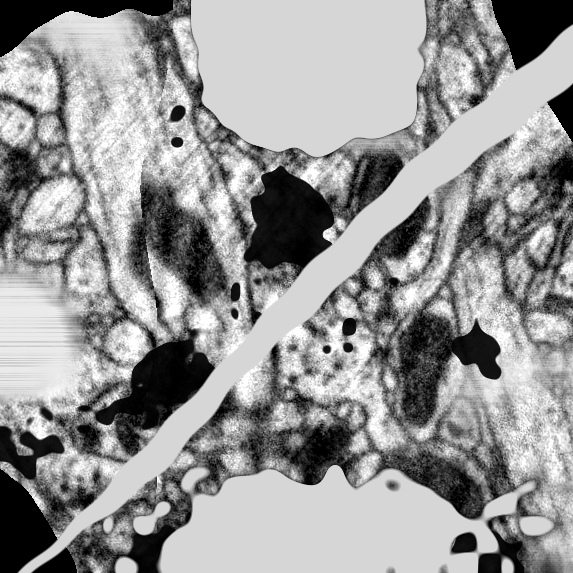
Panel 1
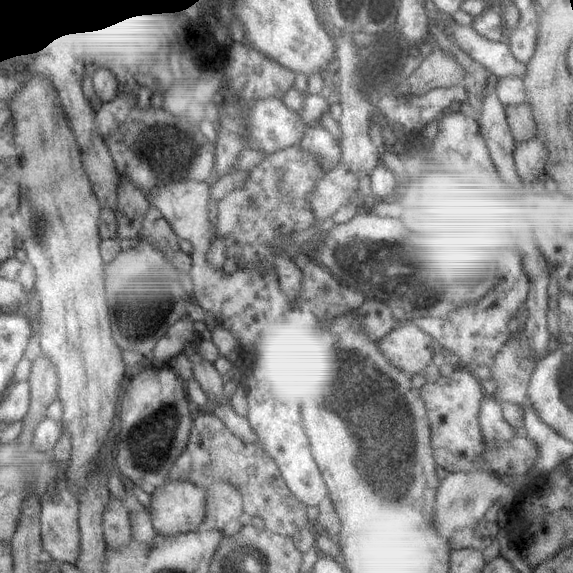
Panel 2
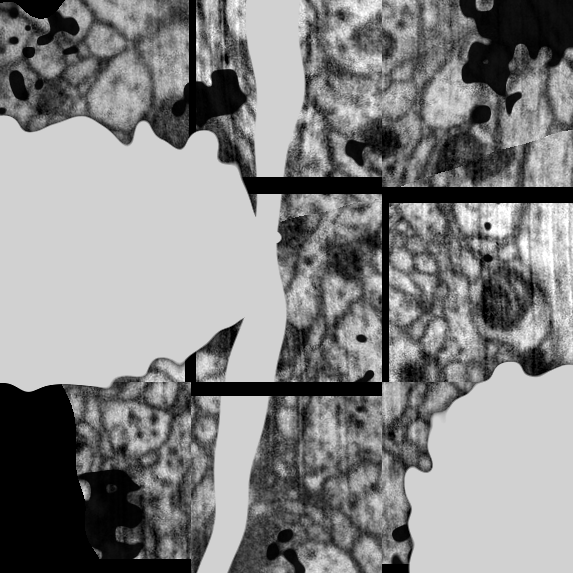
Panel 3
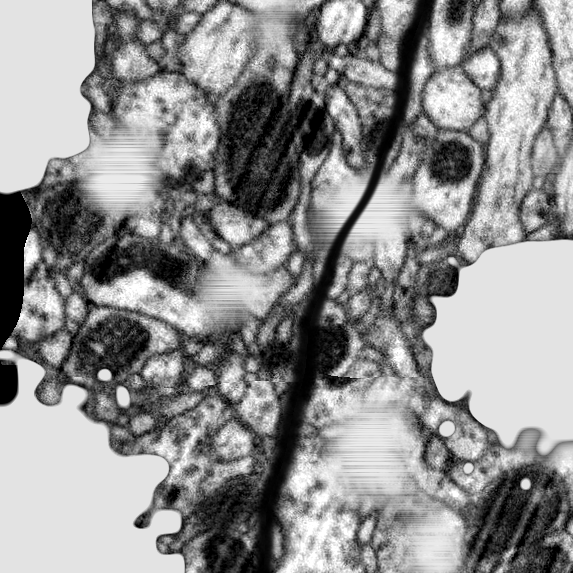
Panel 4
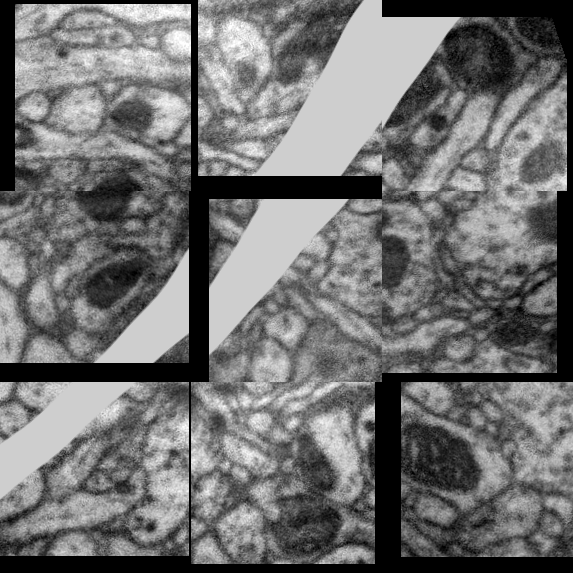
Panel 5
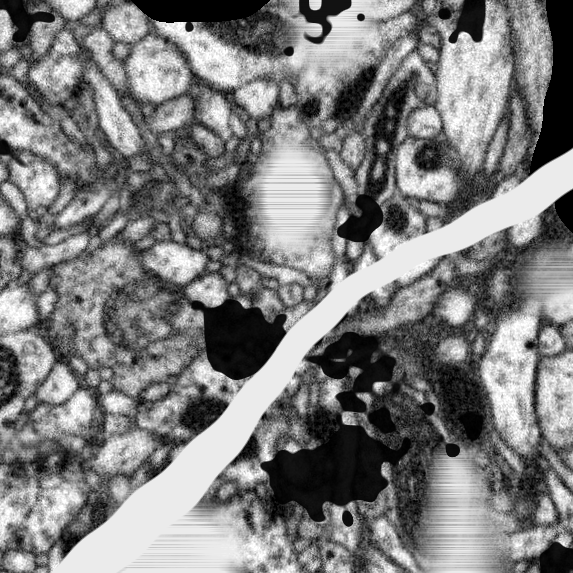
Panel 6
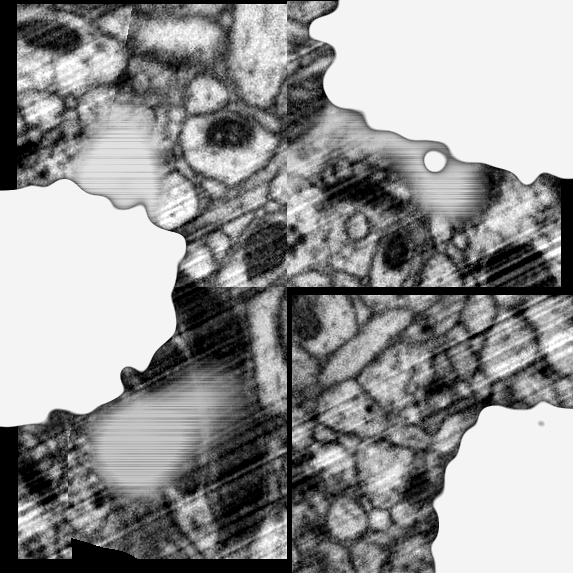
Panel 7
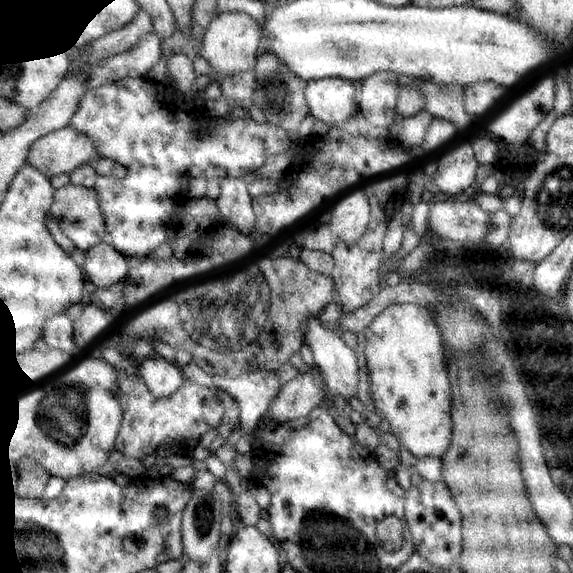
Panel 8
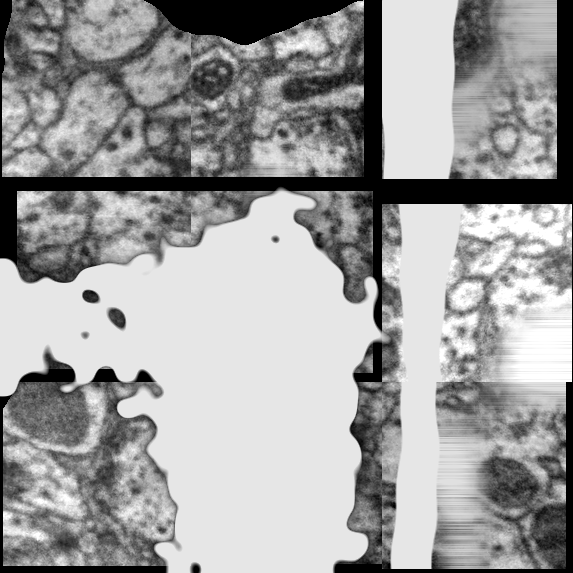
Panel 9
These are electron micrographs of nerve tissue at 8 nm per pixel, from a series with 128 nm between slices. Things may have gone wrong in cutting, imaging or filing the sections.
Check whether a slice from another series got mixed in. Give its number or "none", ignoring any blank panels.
9

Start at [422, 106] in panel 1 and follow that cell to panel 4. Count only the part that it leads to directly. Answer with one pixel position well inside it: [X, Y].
[483, 68]

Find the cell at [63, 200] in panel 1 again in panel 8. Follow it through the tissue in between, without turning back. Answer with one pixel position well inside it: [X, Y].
[233, 43]

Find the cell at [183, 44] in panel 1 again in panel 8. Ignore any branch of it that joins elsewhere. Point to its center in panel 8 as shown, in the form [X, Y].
[333, 101]

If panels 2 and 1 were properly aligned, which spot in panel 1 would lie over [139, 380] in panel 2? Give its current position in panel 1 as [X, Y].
[429, 266]

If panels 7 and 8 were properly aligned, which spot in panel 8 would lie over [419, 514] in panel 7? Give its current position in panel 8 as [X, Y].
[169, 247]

